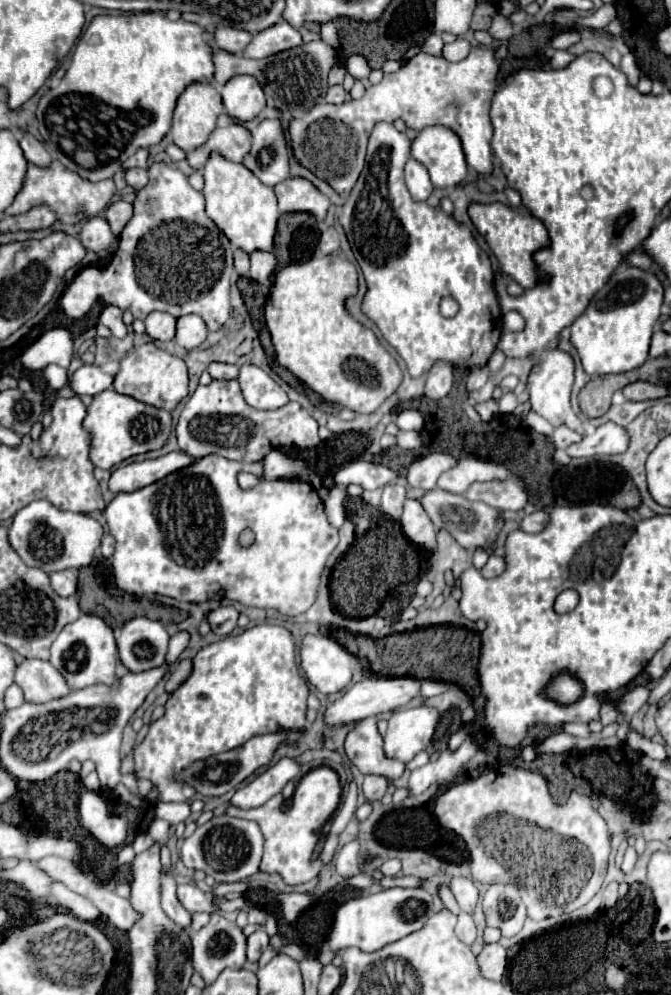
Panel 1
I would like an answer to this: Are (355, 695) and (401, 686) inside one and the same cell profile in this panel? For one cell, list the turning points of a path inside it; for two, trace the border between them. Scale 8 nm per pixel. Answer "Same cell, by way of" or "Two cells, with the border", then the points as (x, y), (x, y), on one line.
Same cell, by way of (378, 691)

